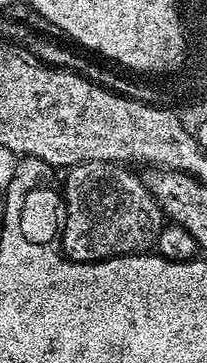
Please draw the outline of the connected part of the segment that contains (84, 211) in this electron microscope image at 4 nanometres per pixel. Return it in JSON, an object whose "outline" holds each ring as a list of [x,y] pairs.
{"outline":[[[87,161],[68,168],[63,179],[63,226],[59,231],[59,246],[66,259],[74,263],[98,263],[120,255],[140,255],[156,248],[163,226],[161,207],[145,188],[144,178],[132,175],[128,166],[120,163]]]}

